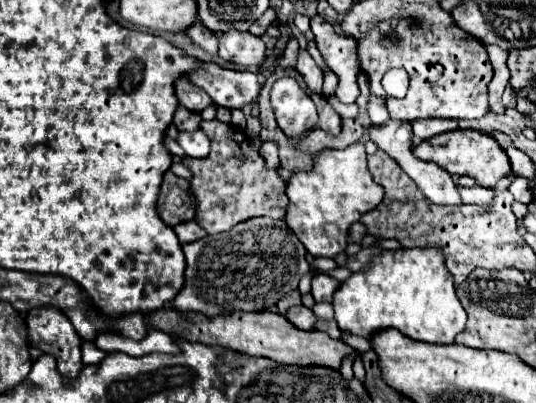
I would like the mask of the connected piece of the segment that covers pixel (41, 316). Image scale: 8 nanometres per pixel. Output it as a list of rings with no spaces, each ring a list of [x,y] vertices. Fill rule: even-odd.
[[[37,307],[27,313],[25,321],[31,347],[53,355],[57,359],[57,369],[63,377],[79,377],[83,369],[81,339],[65,313],[55,307]]]

